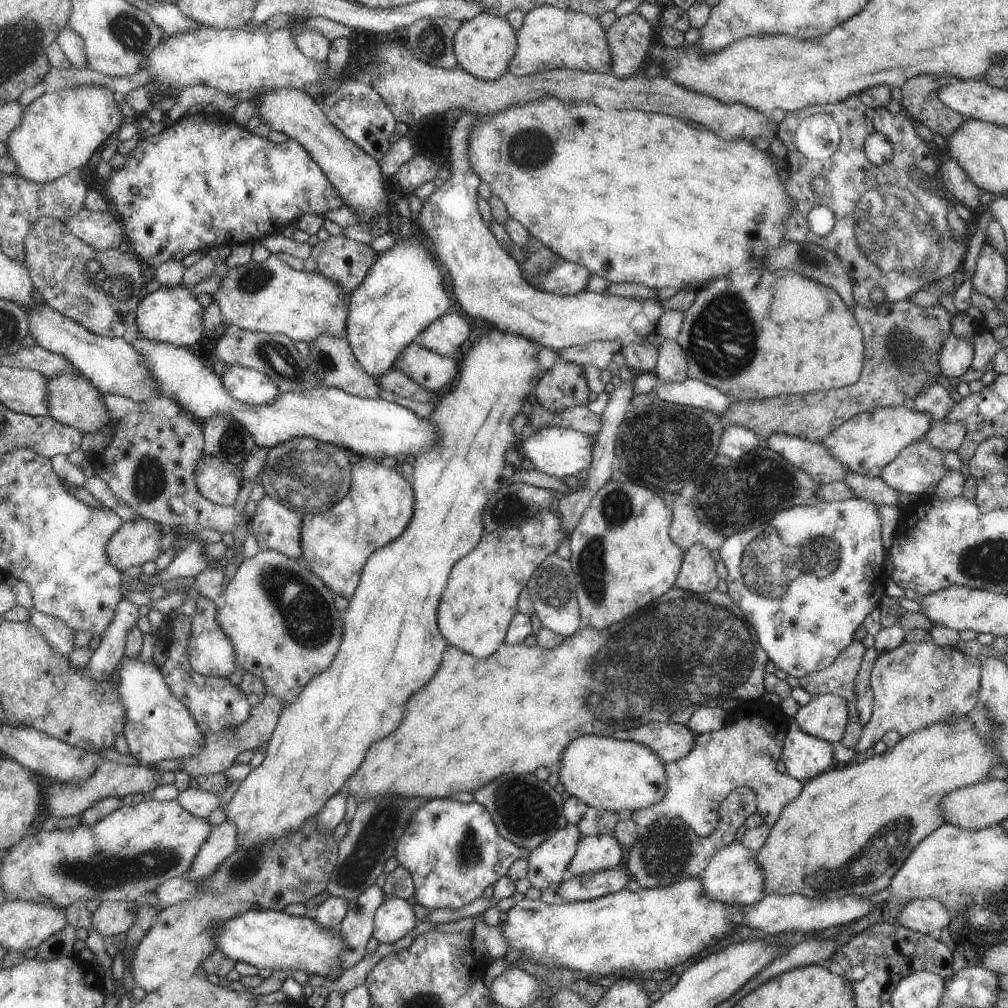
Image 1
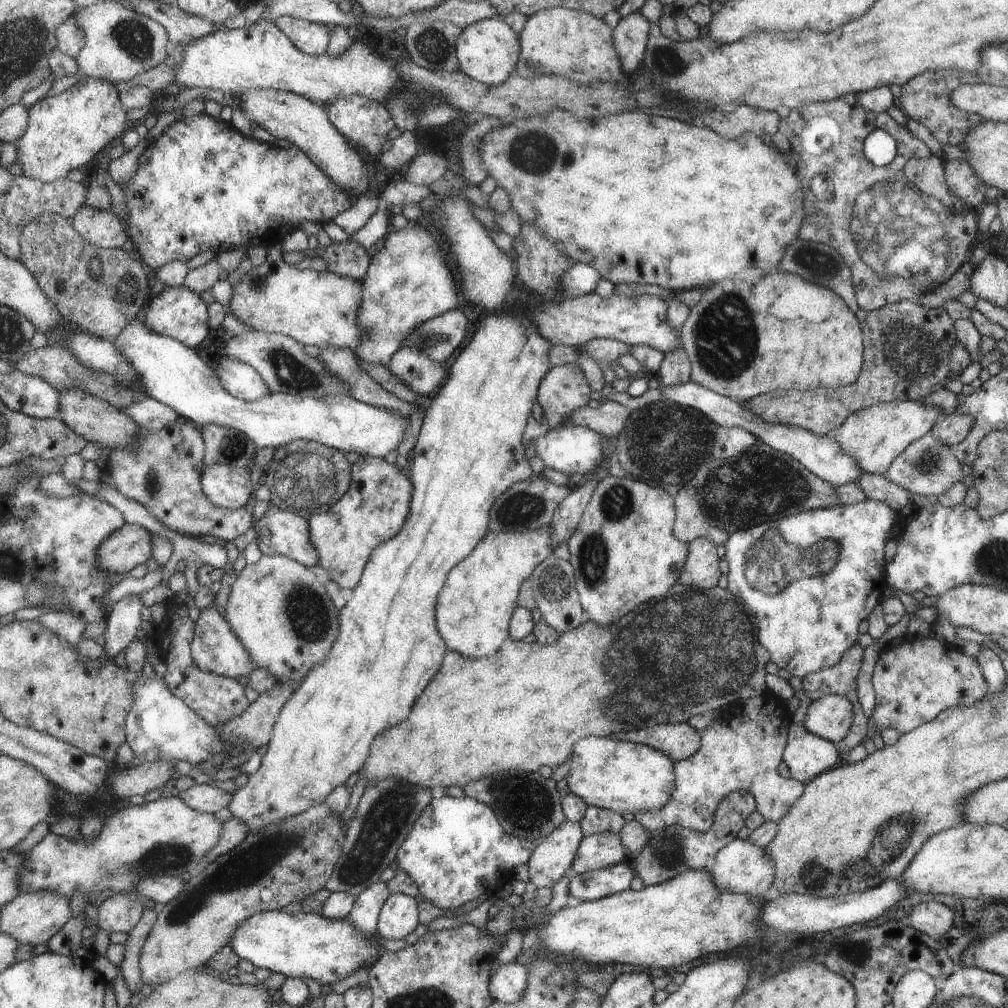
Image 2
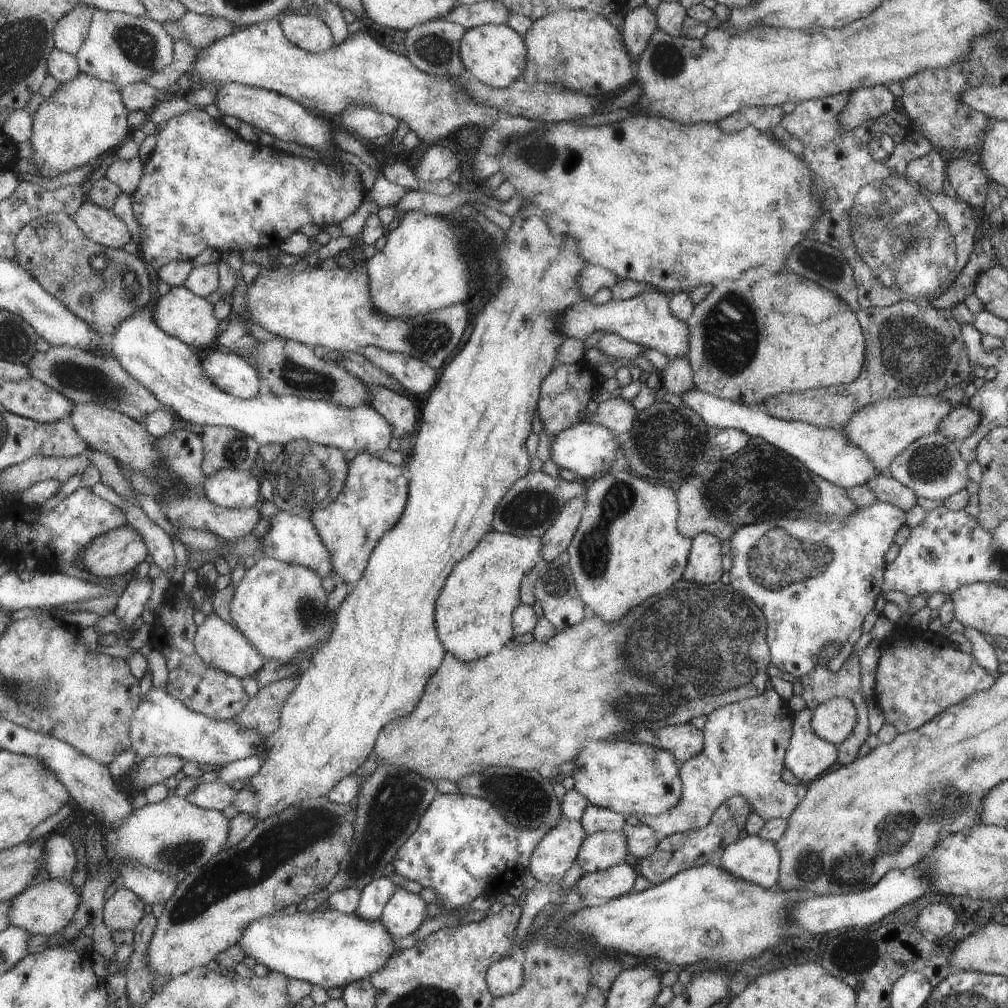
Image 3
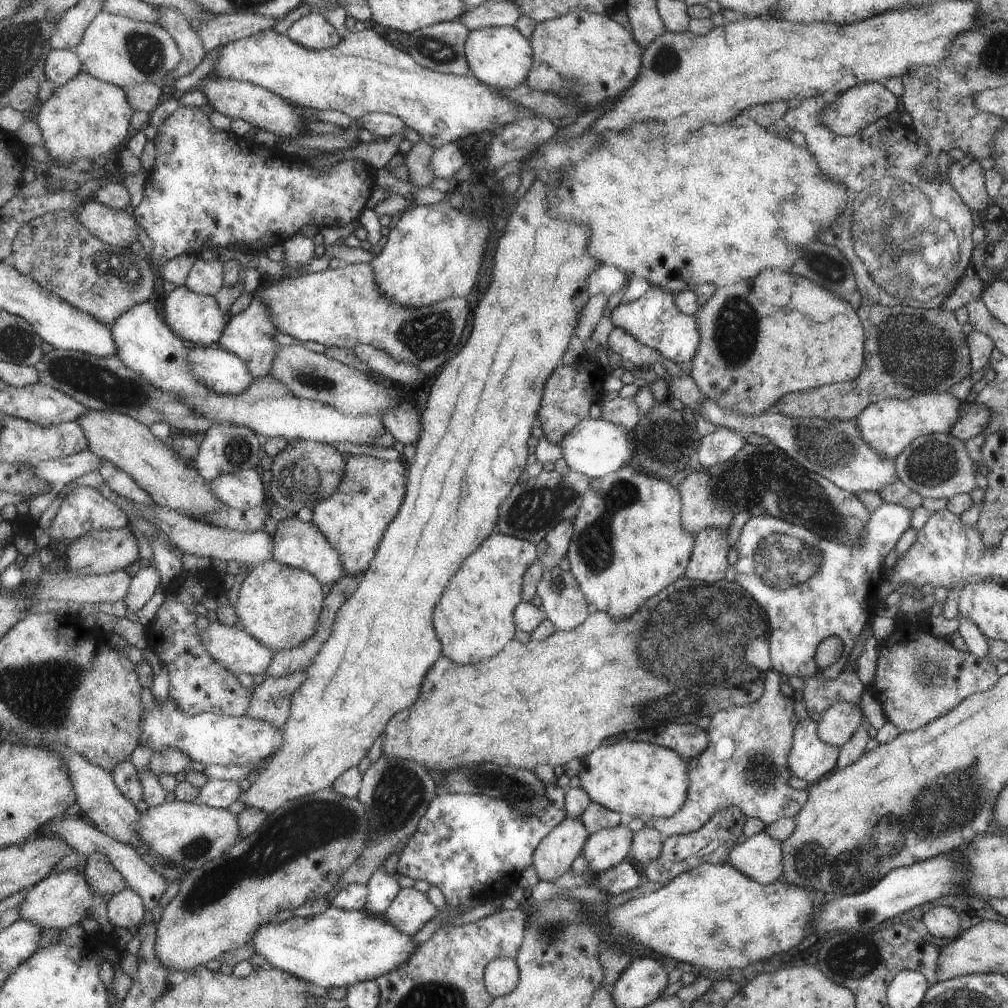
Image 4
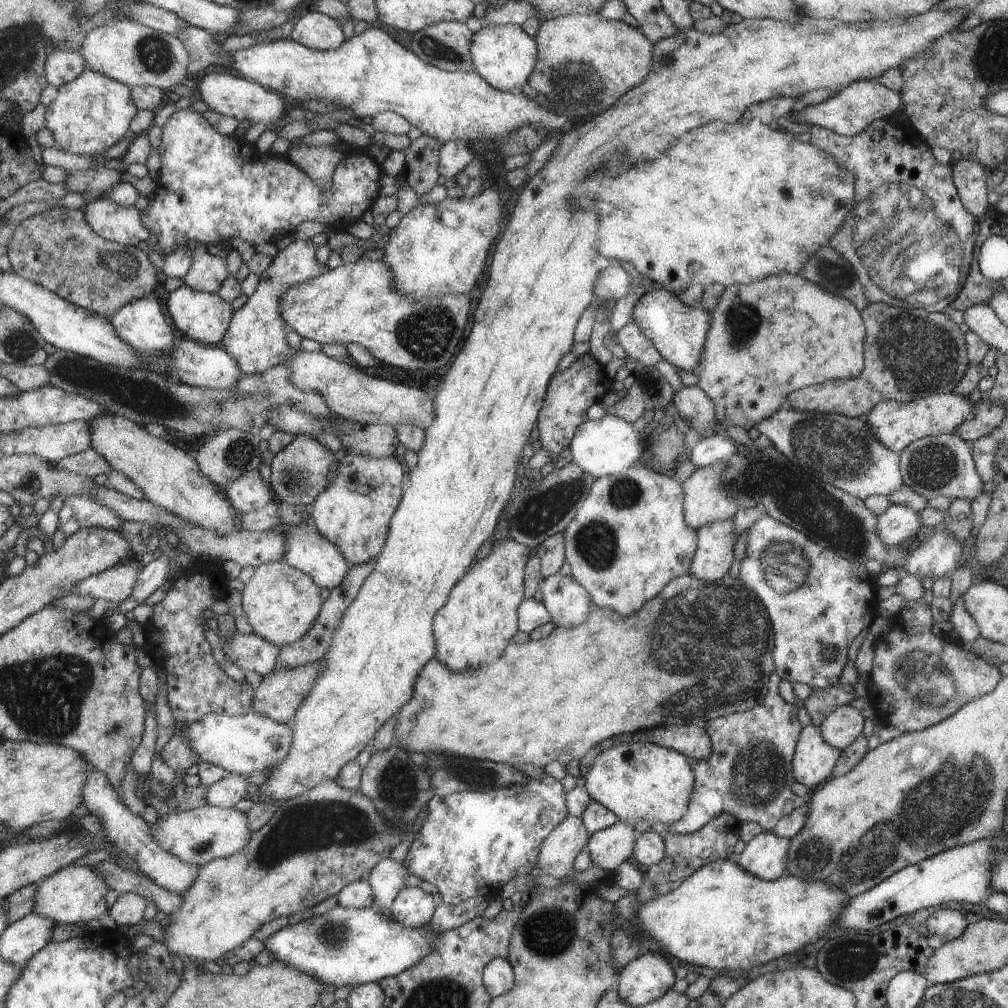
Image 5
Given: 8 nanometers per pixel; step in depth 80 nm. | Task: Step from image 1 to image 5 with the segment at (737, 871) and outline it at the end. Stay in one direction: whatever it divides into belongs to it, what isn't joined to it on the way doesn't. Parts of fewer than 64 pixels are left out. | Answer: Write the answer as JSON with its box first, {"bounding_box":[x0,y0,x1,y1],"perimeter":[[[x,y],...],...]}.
{"bounding_box":[731,830,790,881],"perimeter":[[[762,830],[746,842],[740,855],[731,858],[757,878],[770,881],[785,874],[789,844],[790,839]]]}

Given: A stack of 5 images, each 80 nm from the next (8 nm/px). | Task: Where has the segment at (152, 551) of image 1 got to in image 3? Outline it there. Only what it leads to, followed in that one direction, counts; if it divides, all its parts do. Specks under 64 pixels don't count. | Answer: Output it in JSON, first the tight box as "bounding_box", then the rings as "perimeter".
{"bounding_box":[77,525,149,578],"perimeter":[[[126,525],[91,542],[77,565],[93,576],[115,578],[134,573],[149,553],[147,540],[139,534],[139,530]]]}

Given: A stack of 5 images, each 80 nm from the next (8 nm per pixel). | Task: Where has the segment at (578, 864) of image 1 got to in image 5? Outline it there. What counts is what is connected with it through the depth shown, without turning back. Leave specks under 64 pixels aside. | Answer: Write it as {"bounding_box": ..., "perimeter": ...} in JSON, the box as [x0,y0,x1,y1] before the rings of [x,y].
{"bounding_box":[586,820,635,872],"perimeter":[[[618,820],[609,828],[594,832],[586,847],[592,864],[606,872],[613,872],[623,860],[629,859],[635,841],[633,824]]]}

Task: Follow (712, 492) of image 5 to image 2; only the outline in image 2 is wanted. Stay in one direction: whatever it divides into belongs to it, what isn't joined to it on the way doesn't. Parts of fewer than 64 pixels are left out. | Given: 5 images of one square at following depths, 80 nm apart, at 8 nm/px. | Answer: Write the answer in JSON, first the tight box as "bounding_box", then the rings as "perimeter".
{"bounding_box":[673,488,729,546],"perimeter":[[[683,488],[675,496],[675,525],[673,534],[679,542],[689,545],[695,538],[707,538],[713,546],[723,545],[729,535],[703,514],[693,488]]]}

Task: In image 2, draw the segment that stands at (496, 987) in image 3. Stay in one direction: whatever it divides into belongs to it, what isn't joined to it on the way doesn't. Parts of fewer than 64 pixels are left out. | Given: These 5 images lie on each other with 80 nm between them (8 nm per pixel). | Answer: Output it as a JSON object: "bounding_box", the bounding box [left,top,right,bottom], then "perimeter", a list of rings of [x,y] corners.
{"bounding_box":[490,961,527,1003],"perimeter":[[[516,961],[501,964],[491,972],[490,994],[495,1001],[503,1003],[519,1002],[527,990],[527,967]]]}

